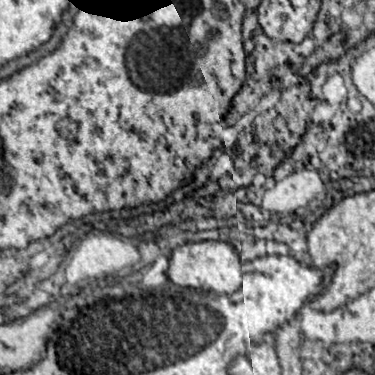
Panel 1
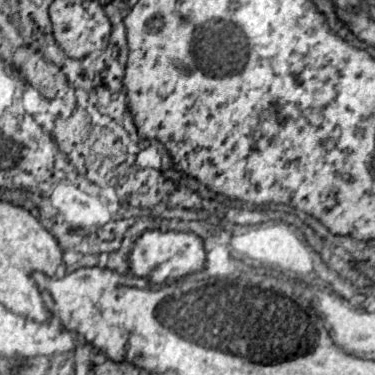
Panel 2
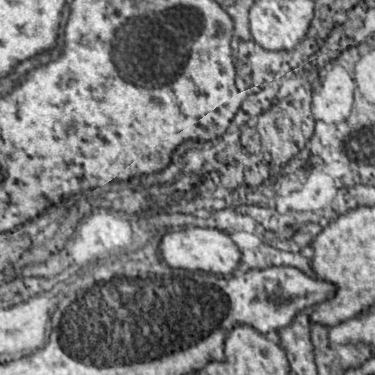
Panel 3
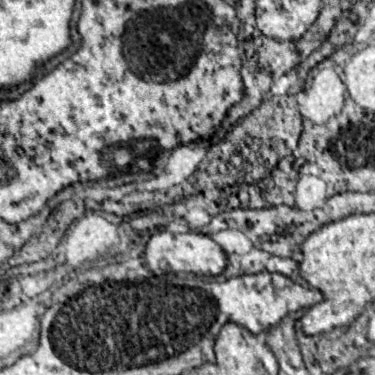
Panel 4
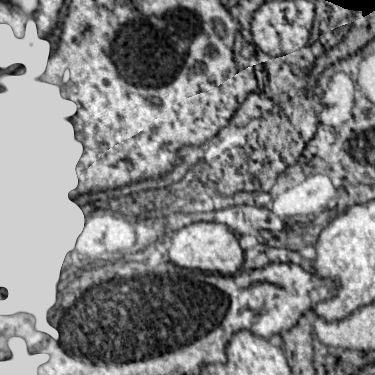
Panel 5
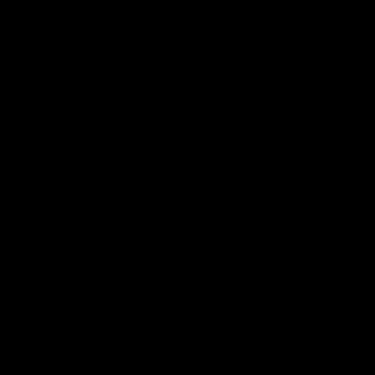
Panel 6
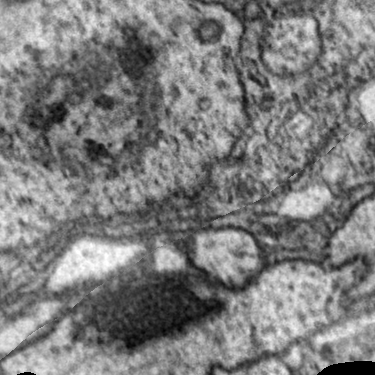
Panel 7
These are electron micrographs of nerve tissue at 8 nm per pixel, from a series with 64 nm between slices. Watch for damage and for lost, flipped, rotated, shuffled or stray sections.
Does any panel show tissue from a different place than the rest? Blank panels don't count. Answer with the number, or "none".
none

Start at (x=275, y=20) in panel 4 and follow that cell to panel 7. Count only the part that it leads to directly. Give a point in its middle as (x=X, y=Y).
(x=301, y=31)

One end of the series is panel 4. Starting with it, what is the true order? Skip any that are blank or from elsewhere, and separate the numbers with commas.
4, 3, 5, 1, 2, 7

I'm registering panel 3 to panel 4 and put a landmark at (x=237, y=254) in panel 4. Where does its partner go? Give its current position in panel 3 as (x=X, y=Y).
(x=246, y=249)

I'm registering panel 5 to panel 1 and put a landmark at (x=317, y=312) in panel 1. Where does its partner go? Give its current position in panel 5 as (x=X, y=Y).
(x=328, y=320)

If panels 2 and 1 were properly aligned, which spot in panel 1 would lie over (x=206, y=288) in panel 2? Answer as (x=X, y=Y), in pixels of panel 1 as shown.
(x=171, y=301)

